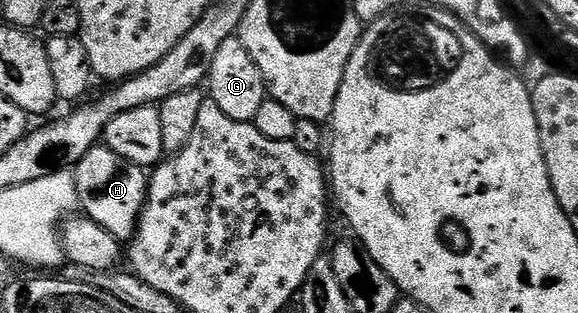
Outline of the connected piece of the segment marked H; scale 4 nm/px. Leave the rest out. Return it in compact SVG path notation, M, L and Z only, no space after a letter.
M101 143L86 151L86 155L74 167L74 176L76 199L83 216L98 223L98 227L106 227L106 231L110 231L110 235L114 235L117 241L131 241L136 234L140 212L144 210L144 201L148 197L149 174L145 166L130 163L122 159L122 155L114 155L114 151Z

